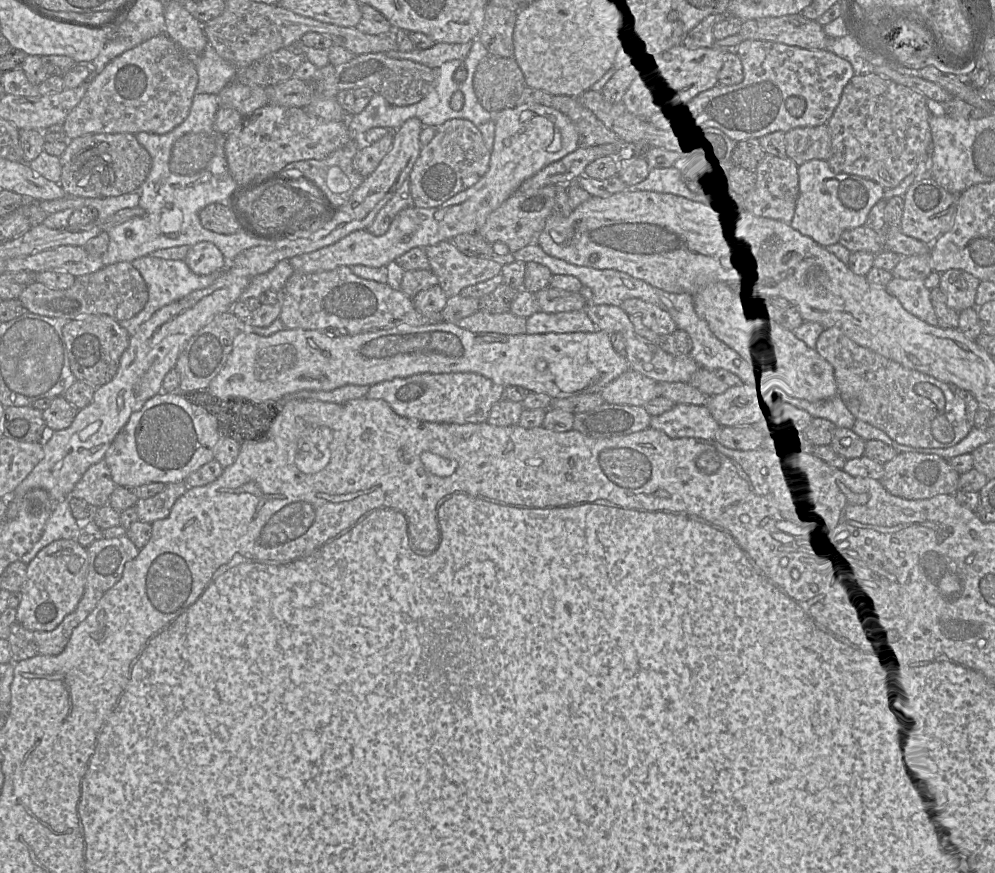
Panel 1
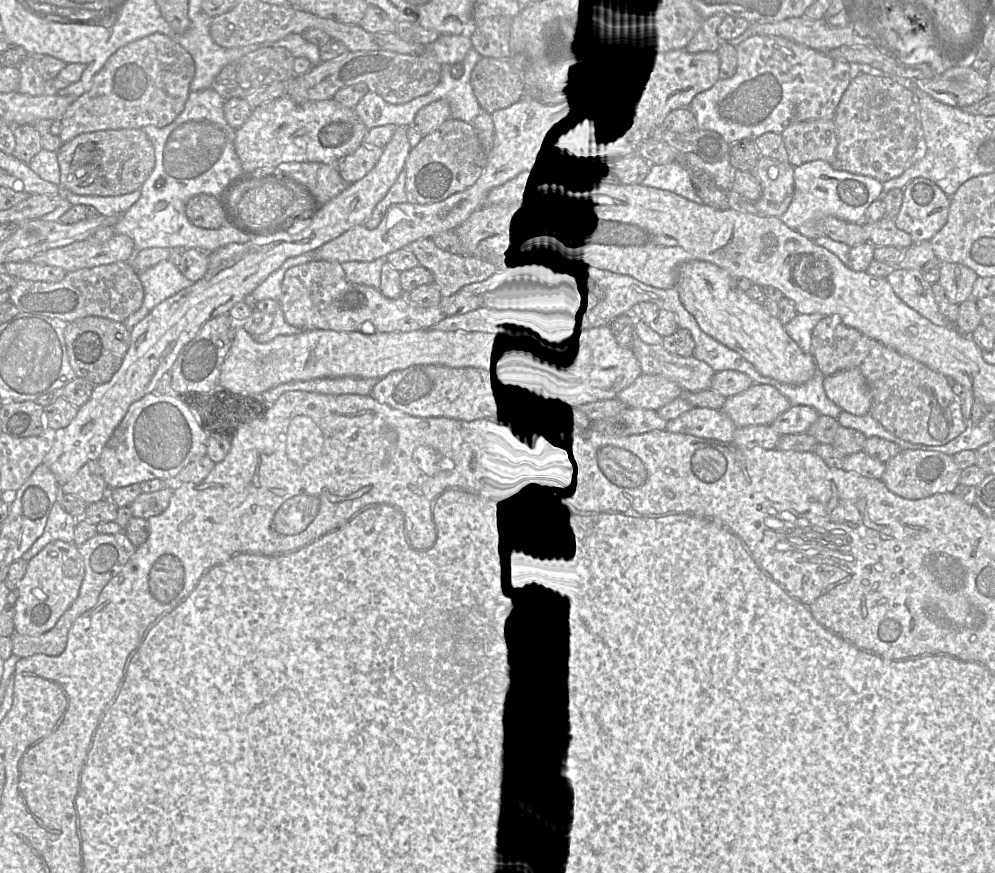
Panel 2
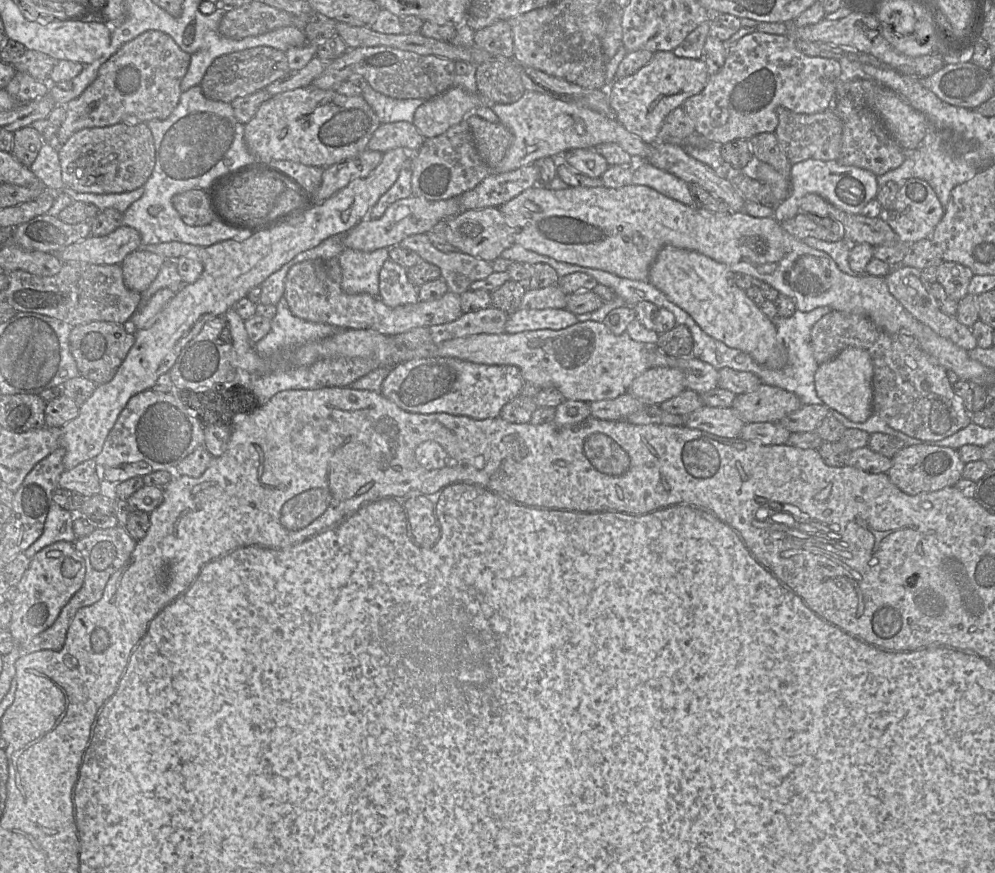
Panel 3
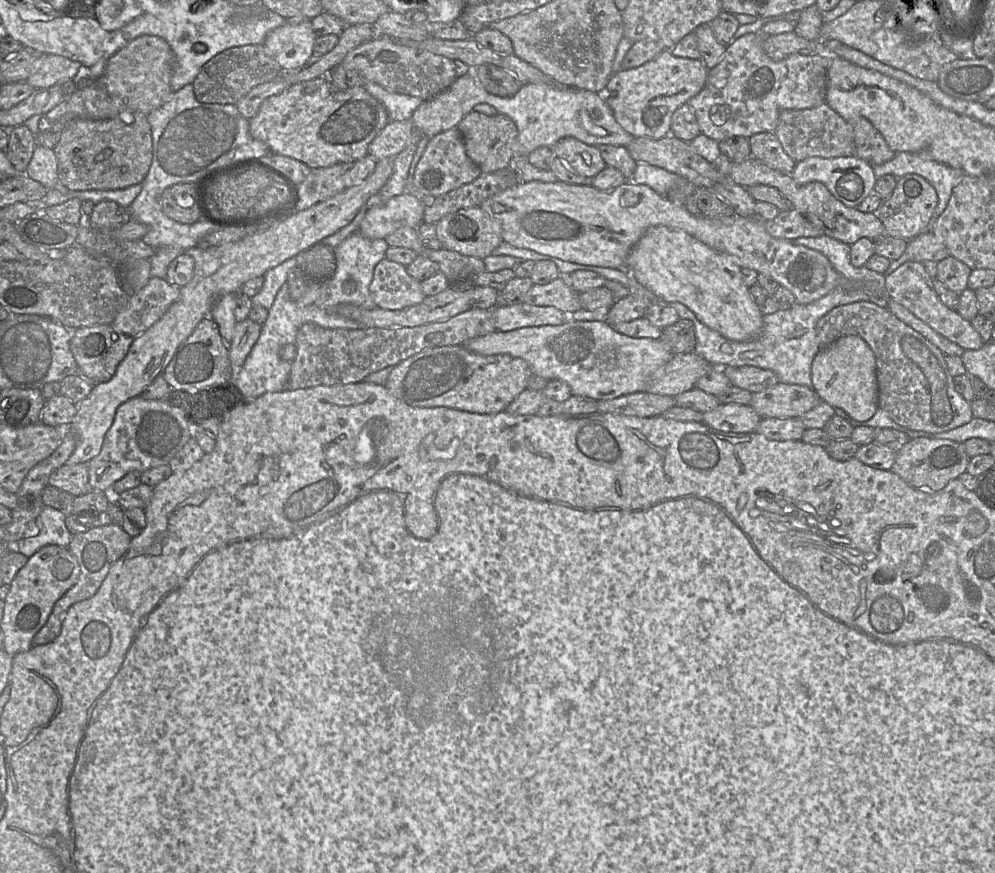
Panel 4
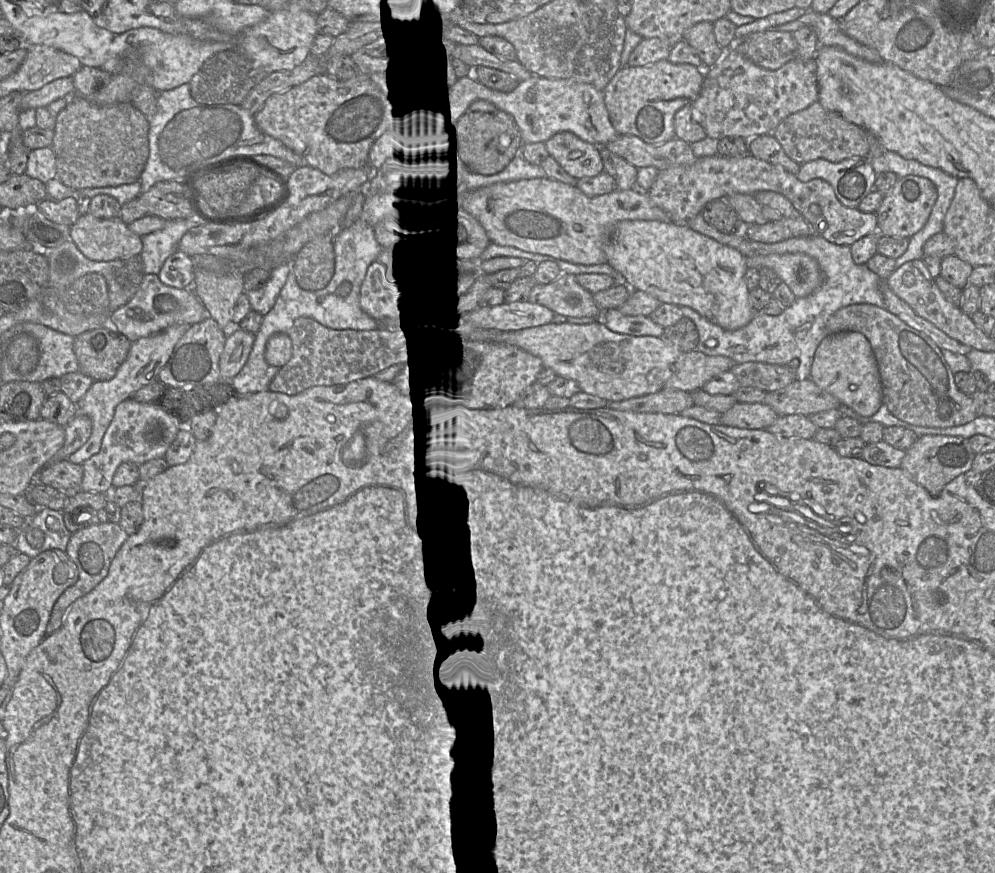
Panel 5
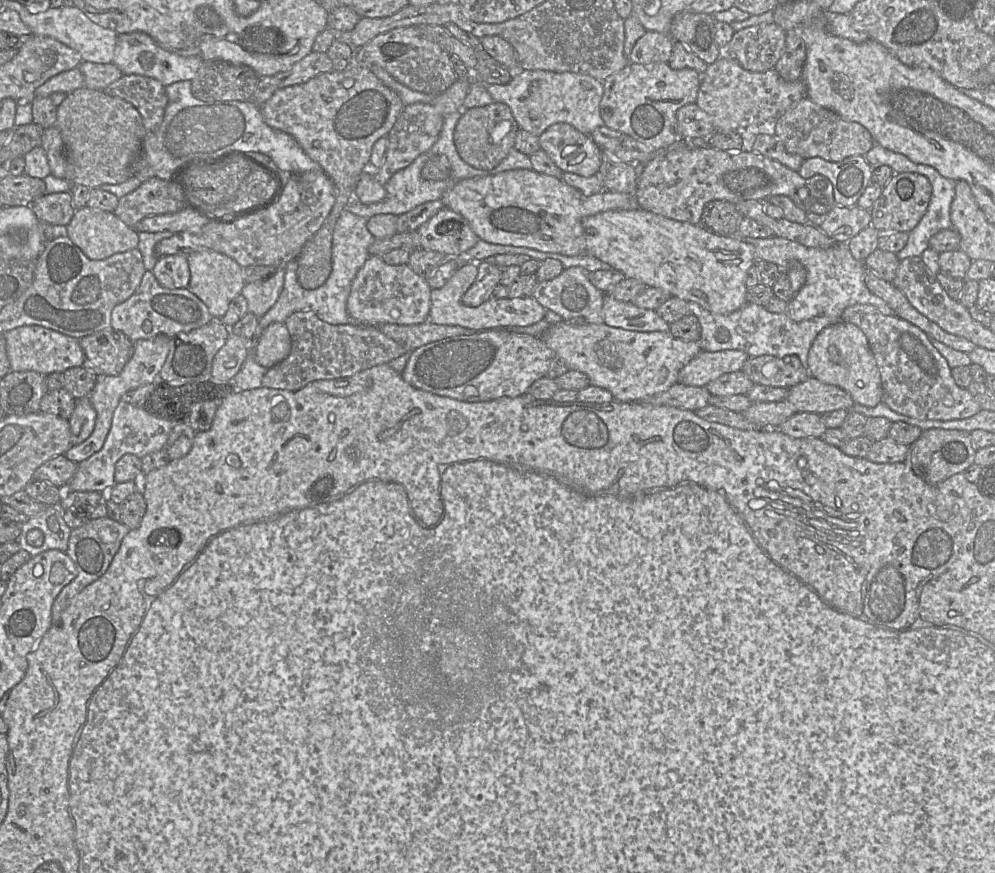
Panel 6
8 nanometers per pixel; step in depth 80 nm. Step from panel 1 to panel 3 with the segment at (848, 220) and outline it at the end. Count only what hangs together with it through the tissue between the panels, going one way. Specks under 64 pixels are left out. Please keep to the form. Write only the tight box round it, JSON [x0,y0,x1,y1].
[774,159,878,223]

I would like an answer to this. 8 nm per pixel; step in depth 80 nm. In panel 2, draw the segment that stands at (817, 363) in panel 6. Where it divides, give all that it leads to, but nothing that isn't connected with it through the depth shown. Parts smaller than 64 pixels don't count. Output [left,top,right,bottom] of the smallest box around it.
[823,369,871,416]

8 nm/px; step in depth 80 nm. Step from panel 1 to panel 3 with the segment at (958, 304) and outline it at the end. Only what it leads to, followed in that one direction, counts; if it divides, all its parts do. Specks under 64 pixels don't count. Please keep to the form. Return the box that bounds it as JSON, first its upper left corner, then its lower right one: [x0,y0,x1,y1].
[937,262,974,302]

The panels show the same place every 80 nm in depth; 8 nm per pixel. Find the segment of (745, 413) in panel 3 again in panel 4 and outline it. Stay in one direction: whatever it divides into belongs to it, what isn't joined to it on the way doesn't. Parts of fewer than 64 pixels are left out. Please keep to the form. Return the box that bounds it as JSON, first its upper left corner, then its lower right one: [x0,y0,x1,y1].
[749,383,821,418]

